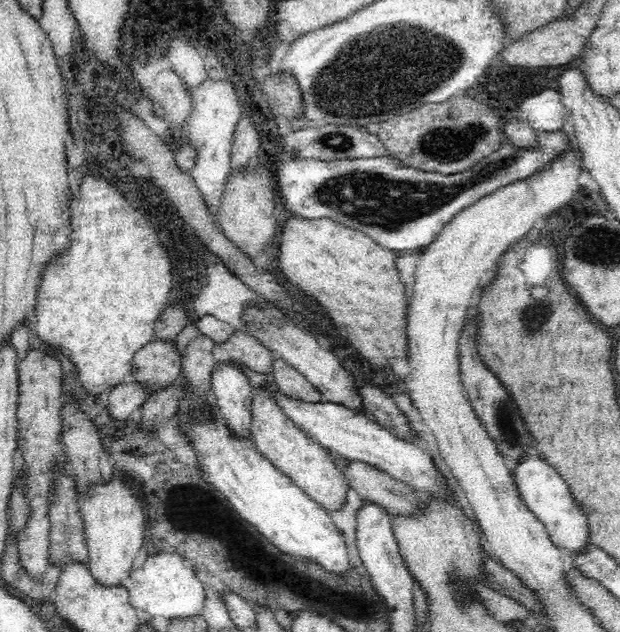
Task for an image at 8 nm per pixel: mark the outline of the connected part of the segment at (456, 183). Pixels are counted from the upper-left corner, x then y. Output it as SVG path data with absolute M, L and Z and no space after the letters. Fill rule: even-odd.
M327 124L322 127L301 128L300 131L278 138L278 144L284 152L292 152L295 160L280 162L277 168L277 185L282 191L282 202L286 209L296 213L297 217L310 220L329 219L356 229L372 238L374 243L400 252L404 250L424 250L438 237L438 234L464 208L468 208L499 188L511 185L533 175L549 166L562 151L572 147L573 140L566 132L565 126L556 132L539 132L534 148L516 147L505 142L490 156L478 162L468 170L458 174L444 175L440 172L424 172L410 168L400 160L386 157L386 147L377 135L368 133L366 127L336 126Z

